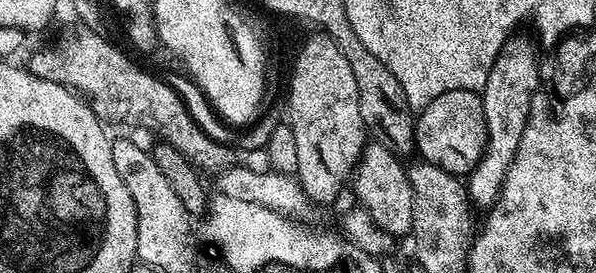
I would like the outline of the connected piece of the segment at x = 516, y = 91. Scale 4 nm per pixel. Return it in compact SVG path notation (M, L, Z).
M511 37L505 43L505 48L491 65L485 86L479 92L486 119L486 143L481 160L467 175L467 190L470 200L482 209L488 209L497 202L497 194L501 192L507 169L519 149L519 141L527 125L533 94L543 83L543 71L537 68L536 49L527 40L517 38Z

